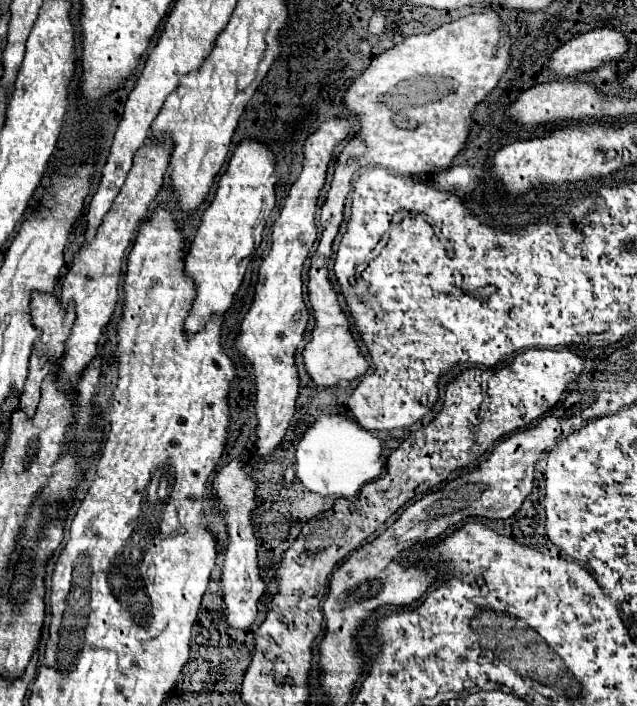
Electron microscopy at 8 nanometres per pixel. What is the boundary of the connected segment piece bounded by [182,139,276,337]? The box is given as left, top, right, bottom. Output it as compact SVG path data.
M244 139L236 147L226 173L220 177L216 195L202 215L202 223L186 255L184 275L192 279L196 287L192 309L182 323L188 337L202 331L208 319L224 315L232 305L234 293L238 291L250 261L248 255L262 241L266 219L274 209L274 185L274 155L258 141Z

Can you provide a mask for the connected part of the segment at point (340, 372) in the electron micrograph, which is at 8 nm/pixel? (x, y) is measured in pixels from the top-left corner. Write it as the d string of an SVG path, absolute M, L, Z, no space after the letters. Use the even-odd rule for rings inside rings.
M312 265L308 275L308 301L310 301L310 313L314 317L314 329L310 333L310 341L306 343L302 357L304 357L304 367L310 379L318 387L330 387L336 385L340 379L342 381L354 381L368 369L368 361L358 349L358 343L352 337L350 331L350 321L340 309L338 297L334 289L330 287L328 281L328 269L326 265Z

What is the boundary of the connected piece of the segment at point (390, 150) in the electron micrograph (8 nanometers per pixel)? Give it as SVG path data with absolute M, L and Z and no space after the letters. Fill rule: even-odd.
M494 11L466 15L458 21L440 25L430 33L410 35L400 45L390 47L388 51L370 61L370 65L350 83L342 99L346 111L360 121L360 129L346 143L346 149L336 159L334 179L320 209L322 235L318 239L318 255L330 257L330 247L342 223L342 209L350 191L350 179L354 171L364 165L384 165L398 173L430 173L438 167L448 167L454 155L464 147L464 141L468 137L470 113L474 105L484 101L486 95L496 87L498 79L508 69L508 63L510 63L508 31Z

